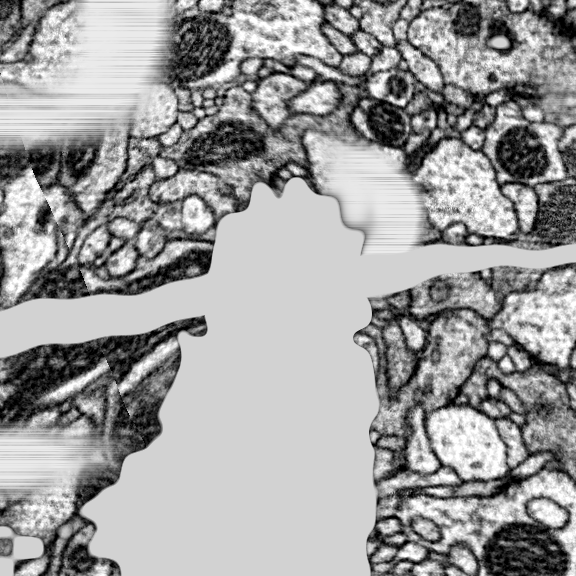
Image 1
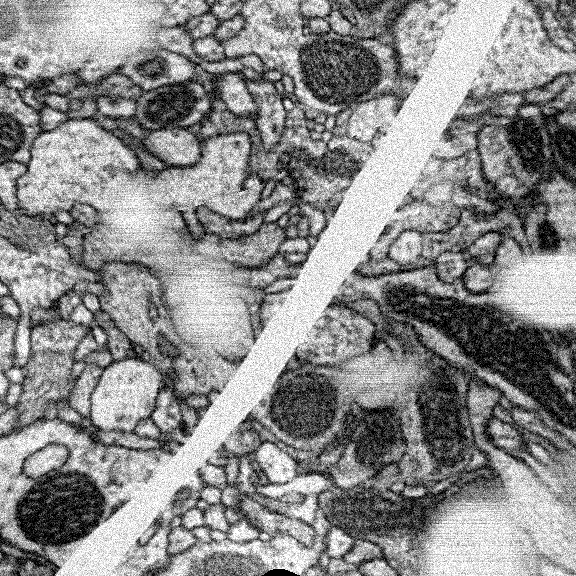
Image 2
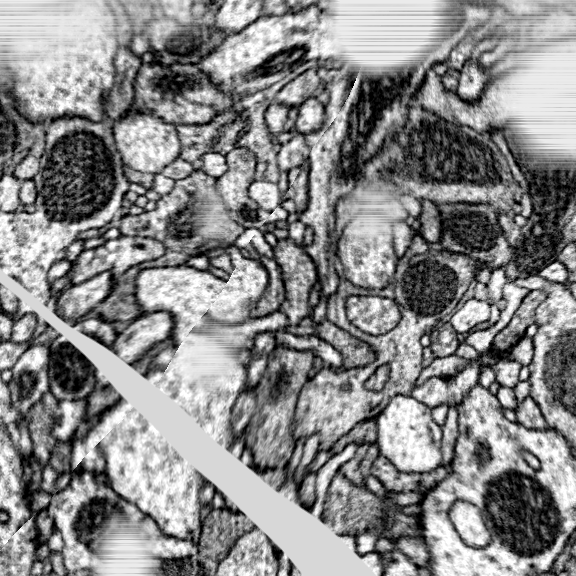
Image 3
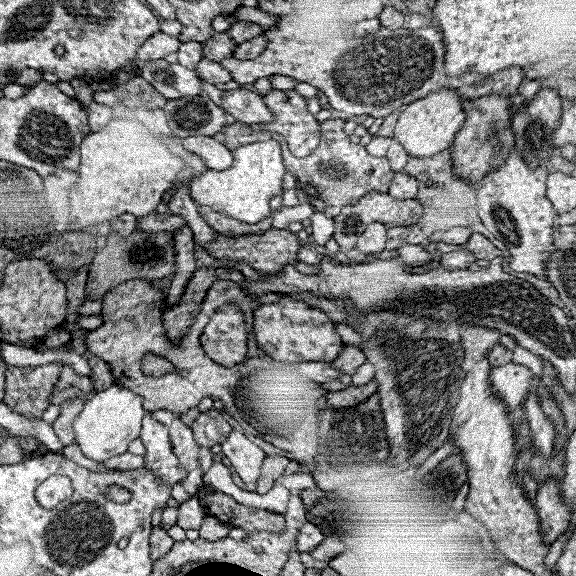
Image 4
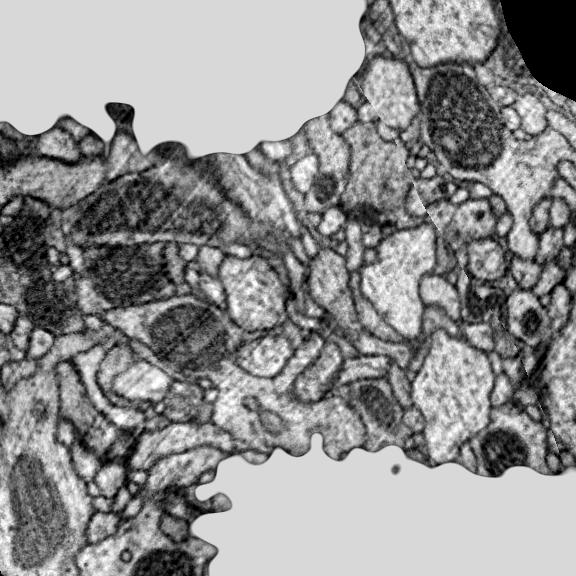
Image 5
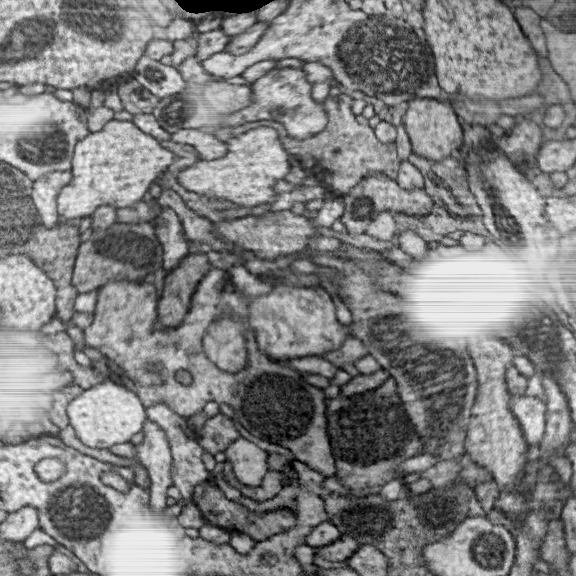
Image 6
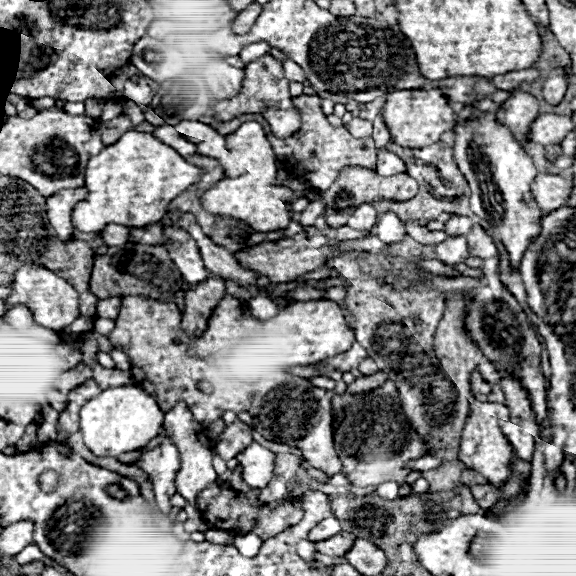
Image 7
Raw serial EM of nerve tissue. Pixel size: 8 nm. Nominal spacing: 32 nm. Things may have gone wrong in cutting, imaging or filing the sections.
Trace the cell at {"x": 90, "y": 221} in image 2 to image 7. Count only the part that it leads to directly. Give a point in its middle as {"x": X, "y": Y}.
{"x": 114, "y": 234}

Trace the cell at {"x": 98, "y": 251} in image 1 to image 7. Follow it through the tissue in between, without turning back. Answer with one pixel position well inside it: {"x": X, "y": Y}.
{"x": 480, "y": 244}

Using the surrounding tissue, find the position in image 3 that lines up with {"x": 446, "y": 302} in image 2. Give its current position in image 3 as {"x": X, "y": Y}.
{"x": 352, "y": 119}

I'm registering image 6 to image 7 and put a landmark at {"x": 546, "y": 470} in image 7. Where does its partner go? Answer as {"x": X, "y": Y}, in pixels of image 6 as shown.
{"x": 554, "y": 459}

